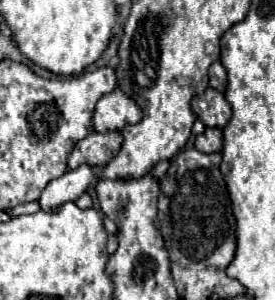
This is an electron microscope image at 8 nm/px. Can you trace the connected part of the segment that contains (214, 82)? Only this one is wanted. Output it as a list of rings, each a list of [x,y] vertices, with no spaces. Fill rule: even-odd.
[[[215,62],[209,68],[209,86],[219,92],[225,92],[225,88],[227,88],[227,72],[219,62]]]

